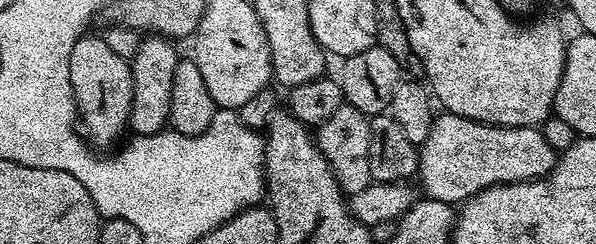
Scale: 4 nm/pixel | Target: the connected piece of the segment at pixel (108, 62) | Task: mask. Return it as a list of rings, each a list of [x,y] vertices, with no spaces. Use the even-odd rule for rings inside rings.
[[[85,34],[81,36],[78,42],[74,42],[74,50],[70,50],[70,86],[74,90],[74,98],[76,99],[76,111],[78,113],[78,124],[82,129],[83,135],[89,144],[96,150],[108,150],[112,143],[119,138],[128,128],[128,116],[132,112],[132,65],[127,60],[118,58],[118,54],[114,54],[114,50],[110,50],[110,46],[106,46],[106,42],[99,35],[91,36]]]

